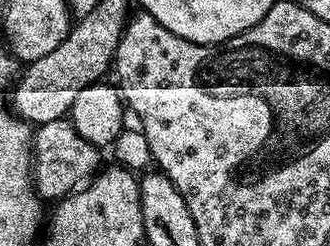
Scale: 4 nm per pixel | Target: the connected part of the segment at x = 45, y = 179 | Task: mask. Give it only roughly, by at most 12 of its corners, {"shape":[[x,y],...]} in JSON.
{"shape":[[69,119],[32,132],[32,187],[49,202],[99,171]]}

